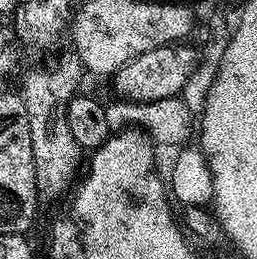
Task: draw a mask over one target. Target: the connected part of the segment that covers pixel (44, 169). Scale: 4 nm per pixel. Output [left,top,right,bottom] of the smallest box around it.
[23,53,85,199]

